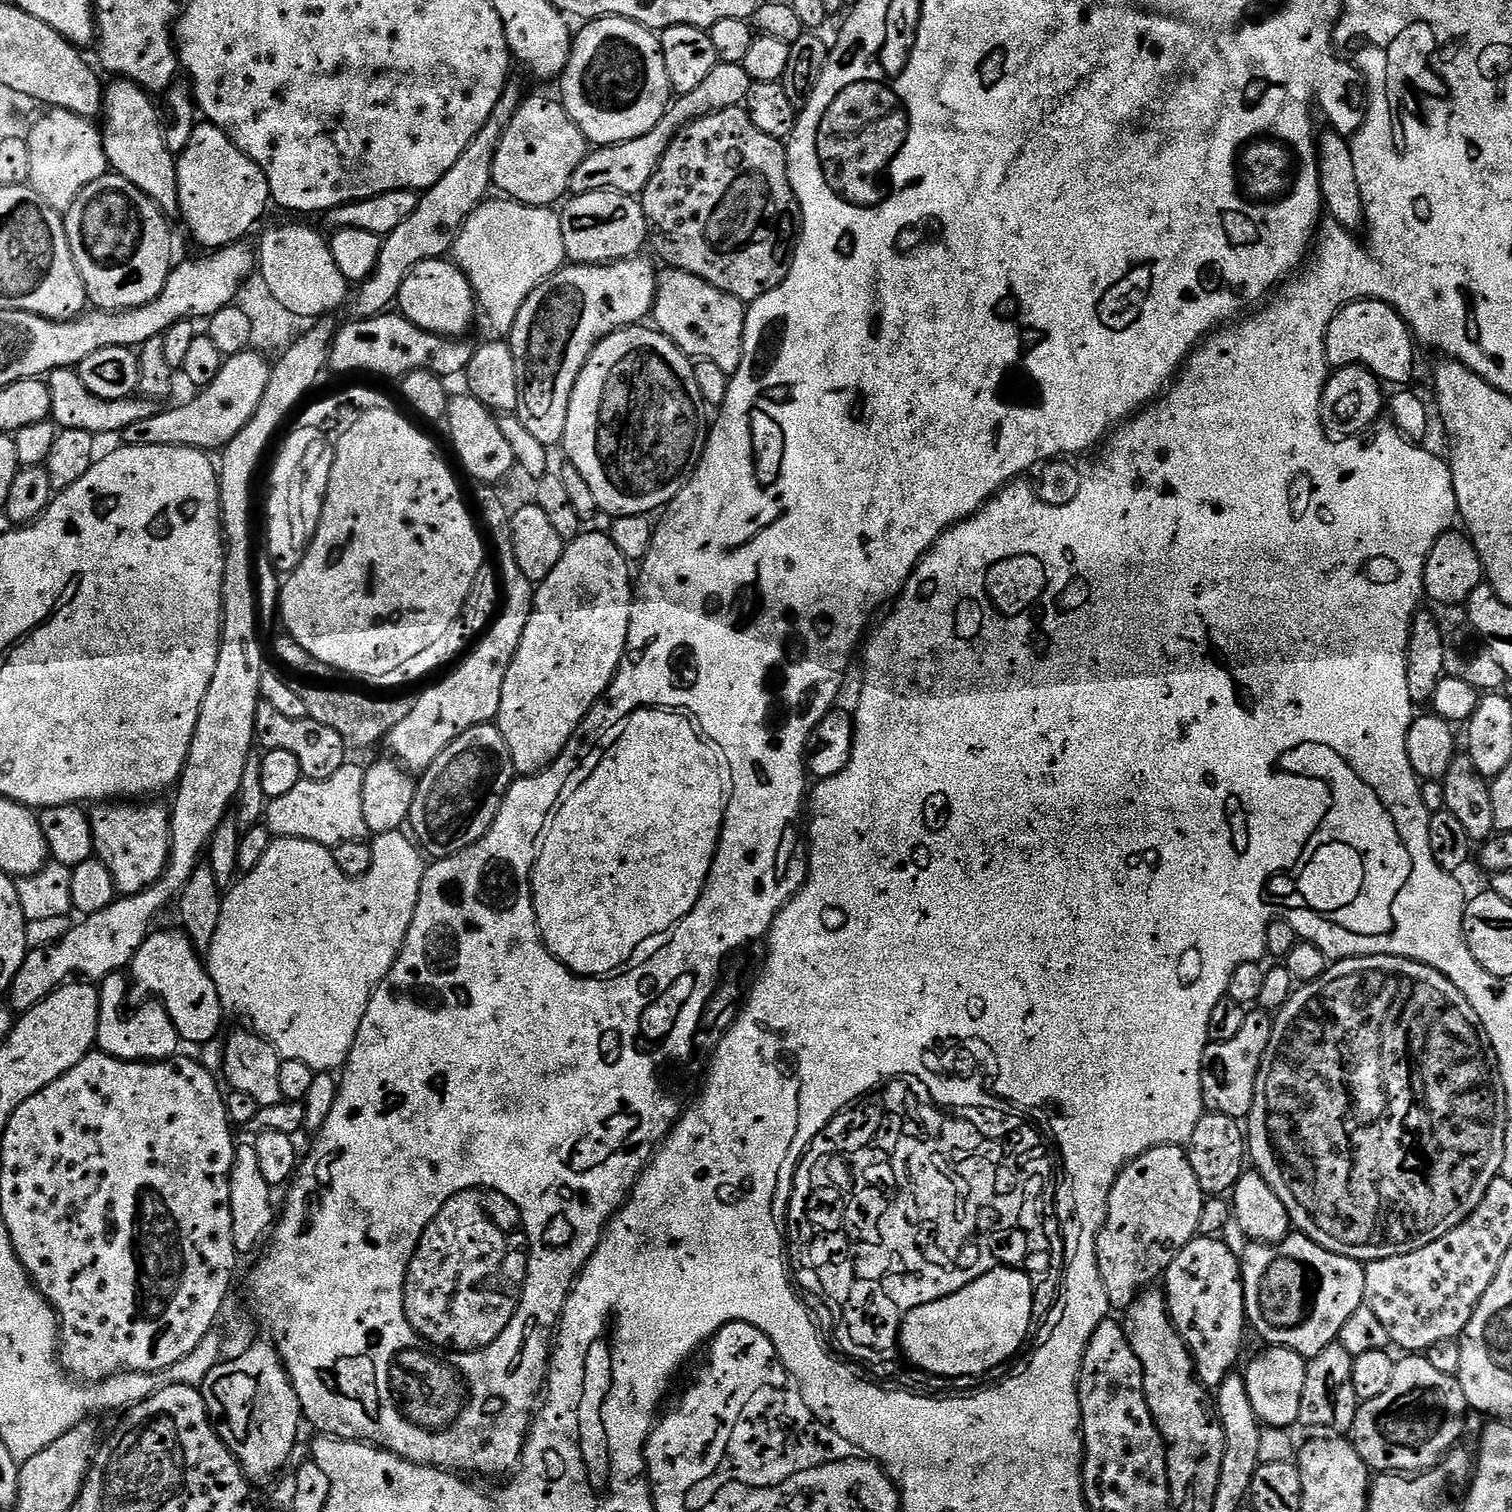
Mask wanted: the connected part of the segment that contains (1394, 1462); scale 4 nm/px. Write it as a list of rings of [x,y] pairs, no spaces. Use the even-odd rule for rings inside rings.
[[[1408,1354],[1396,1360],[1394,1378],[1390,1382],[1390,1387],[1379,1398],[1365,1400],[1357,1407],[1350,1439],[1358,1450],[1362,1462],[1366,1462],[1373,1473],[1427,1472],[1463,1441],[1460,1439],[1464,1436],[1464,1419],[1467,1416],[1470,1416],[1470,1409],[1466,1402],[1466,1394],[1462,1394],[1459,1379],[1442,1374],[1434,1366],[1430,1366],[1427,1355]]]

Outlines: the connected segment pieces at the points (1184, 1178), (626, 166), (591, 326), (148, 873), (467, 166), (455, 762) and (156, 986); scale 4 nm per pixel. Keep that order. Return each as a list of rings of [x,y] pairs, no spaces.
[[[1167,1144],[1166,1146],[1158,1146],[1152,1148],[1146,1154],[1142,1154],[1136,1160],[1131,1160],[1118,1174],[1118,1178],[1114,1182],[1114,1186],[1106,1195],[1106,1222],[1102,1226],[1102,1230],[1096,1238],[1096,1257],[1098,1258],[1098,1274],[1102,1274],[1102,1286],[1106,1286],[1106,1298],[1108,1299],[1109,1309],[1118,1310],[1117,1313],[1123,1314],[1127,1312],[1128,1307],[1140,1297],[1140,1293],[1145,1288],[1155,1285],[1157,1281],[1167,1272],[1170,1262],[1174,1262],[1174,1258],[1178,1258],[1178,1254],[1191,1240],[1195,1240],[1200,1227],[1198,1226],[1198,1218],[1202,1218],[1202,1206],[1206,1197],[1202,1186],[1198,1186],[1198,1178],[1194,1174],[1194,1166],[1190,1166],[1190,1158],[1187,1151],[1179,1144]]]
[[[723,62],[716,64],[714,70],[710,70],[710,75],[697,88],[690,90],[690,94],[676,96],[669,103],[668,109],[664,111],[664,117],[658,122],[658,126],[654,126],[654,130],[650,130],[645,136],[627,140],[621,144],[600,146],[589,151],[582,166],[574,170],[571,191],[581,196],[587,192],[611,190],[624,192],[627,196],[639,197],[644,191],[646,182],[650,182],[654,170],[658,170],[676,133],[684,129],[691,120],[708,116],[718,110],[741,107],[752,83],[754,82],[750,74],[746,74],[743,64]]]
[[[637,254],[630,260],[619,260],[613,264],[569,263],[567,266],[559,268],[549,280],[539,284],[530,294],[530,298],[526,298],[526,302],[522,302],[522,310],[518,310],[518,318],[514,322],[510,333],[510,347],[514,354],[514,370],[518,370],[518,406],[516,407],[515,415],[520,417],[522,426],[526,426],[526,430],[530,430],[530,434],[534,434],[534,438],[538,438],[538,442],[555,446],[555,444],[559,445],[563,441],[568,407],[570,406],[570,394],[578,382],[578,374],[582,370],[582,366],[590,358],[590,354],[596,349],[596,345],[620,328],[631,328],[647,321],[651,317],[652,307],[656,301],[656,278],[658,272],[657,269],[652,269],[650,261],[643,260],[642,257],[643,255]]]
[[[100,802],[91,809],[94,856],[110,870],[121,897],[145,892],[164,875],[172,841],[170,812],[160,802]]]
[[[509,82],[502,98],[498,98],[498,106],[494,106],[490,118],[486,118],[486,126],[482,126],[482,130],[474,134],[470,146],[462,150],[462,158],[458,158],[458,162],[454,162],[454,166],[446,170],[446,174],[434,187],[420,196],[414,214],[410,214],[406,222],[397,226],[389,236],[383,237],[378,262],[359,285],[360,293],[357,296],[355,293],[354,296],[357,317],[367,318],[387,313],[391,309],[388,307],[397,303],[402,282],[406,282],[406,274],[410,274],[414,266],[418,266],[423,260],[438,260],[451,253],[466,218],[470,218],[472,211],[484,203],[491,193],[488,191],[493,191],[492,163],[496,147],[498,142],[502,142],[502,134],[506,134],[506,126],[510,126],[510,118],[514,118],[525,98],[526,92],[516,82]]]
[[[495,723],[479,724],[454,738],[419,777],[408,815],[415,843],[429,857],[443,858],[478,842],[490,830],[516,775],[510,746]]]
[[[156,930],[149,934],[132,959],[130,976],[133,981],[144,980],[145,990],[152,995],[149,997],[163,1004],[166,1014],[170,1014],[170,1022],[174,1022],[185,1045],[211,1044],[217,1039],[216,1035],[224,1024],[226,1013],[218,998],[218,990],[208,976],[201,953],[196,951],[183,931],[175,931]]]

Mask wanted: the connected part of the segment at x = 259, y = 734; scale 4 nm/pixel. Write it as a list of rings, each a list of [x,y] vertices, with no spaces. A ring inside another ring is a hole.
[[[261,702],[254,714],[254,730],[256,744],[264,752],[270,750],[287,750],[298,758],[298,766],[302,766],[302,777],[309,780],[325,780],[330,774],[342,770],[342,766],[349,759],[349,745],[344,743],[342,734],[330,730],[330,726],[322,726],[322,722],[308,718],[285,718],[274,706]]]

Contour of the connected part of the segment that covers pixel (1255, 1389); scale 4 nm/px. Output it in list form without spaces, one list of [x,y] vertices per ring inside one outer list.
[[[1268,1346],[1263,1349],[1248,1364],[1248,1369],[1243,1369],[1242,1375],[1246,1382],[1246,1390],[1250,1394],[1250,1403],[1254,1405],[1254,1414],[1258,1414],[1261,1425],[1270,1428],[1291,1429],[1292,1423],[1295,1425],[1300,1418],[1300,1407],[1302,1406],[1302,1385],[1306,1382],[1306,1370],[1308,1360],[1299,1356],[1294,1350],[1289,1348],[1278,1348]]]

